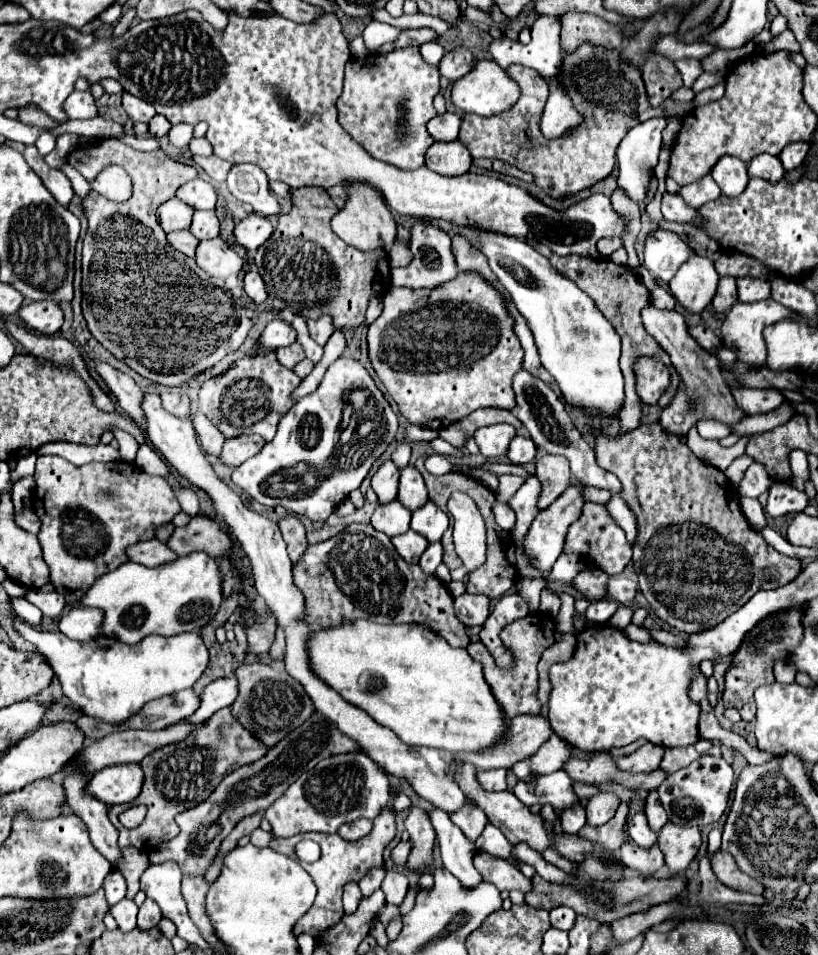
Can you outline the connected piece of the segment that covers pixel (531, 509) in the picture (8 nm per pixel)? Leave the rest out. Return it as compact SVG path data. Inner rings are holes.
M530 473L530 477L524 481L524 485L518 489L518 493L508 501L508 505L516 513L516 527L512 535L522 543L522 537L526 535L530 521L538 515L538 499L540 499L540 481L536 473Z

